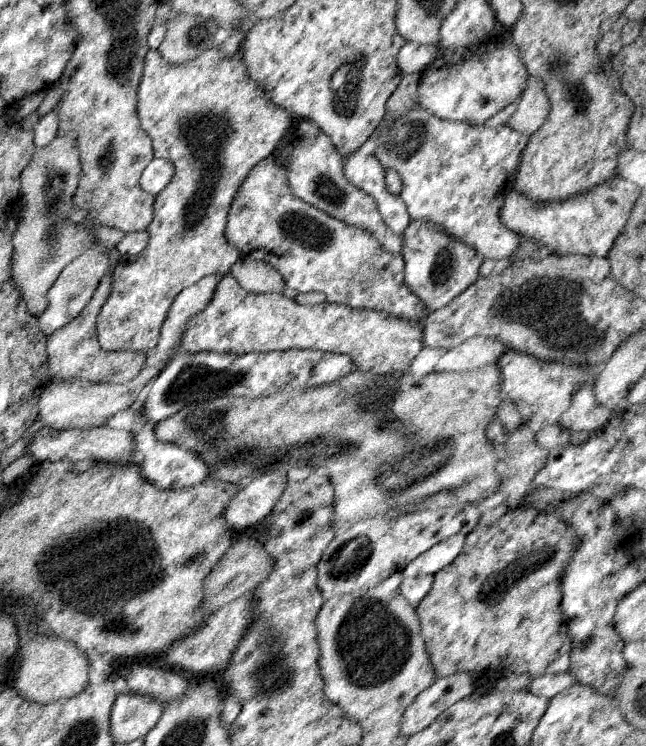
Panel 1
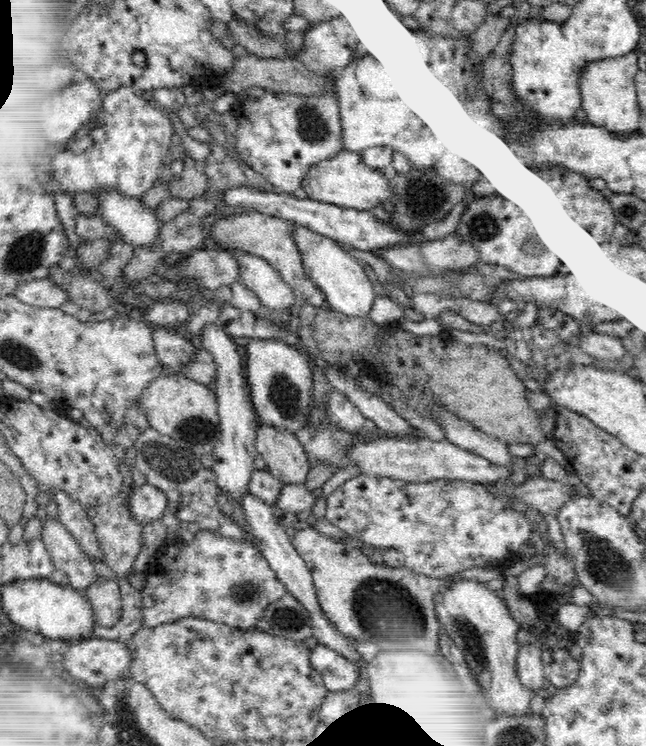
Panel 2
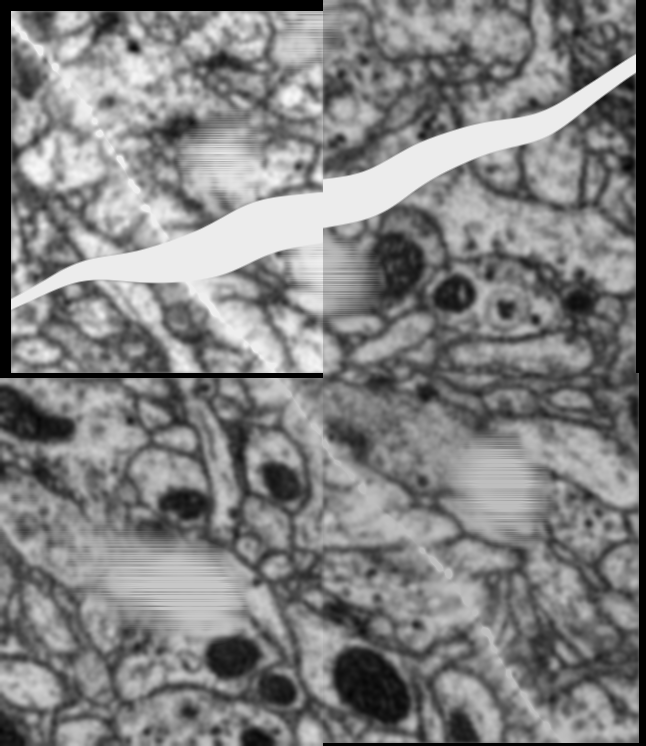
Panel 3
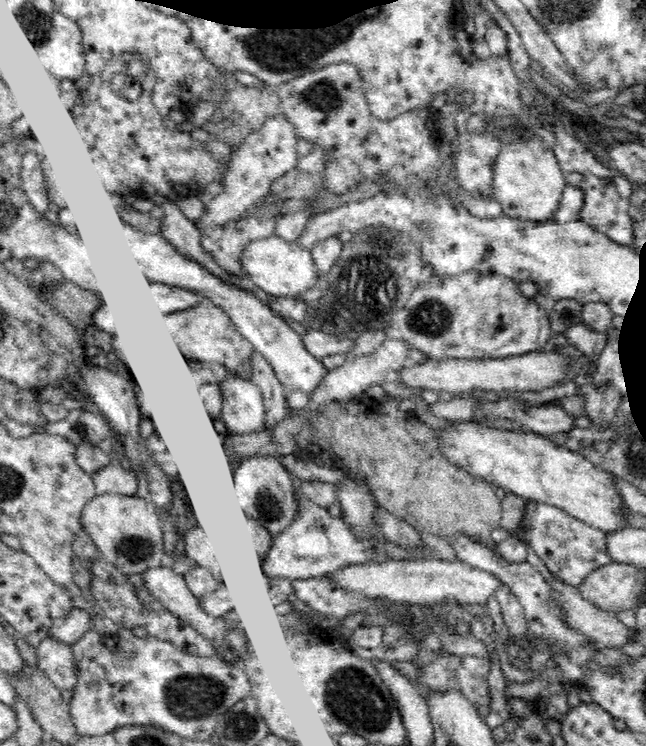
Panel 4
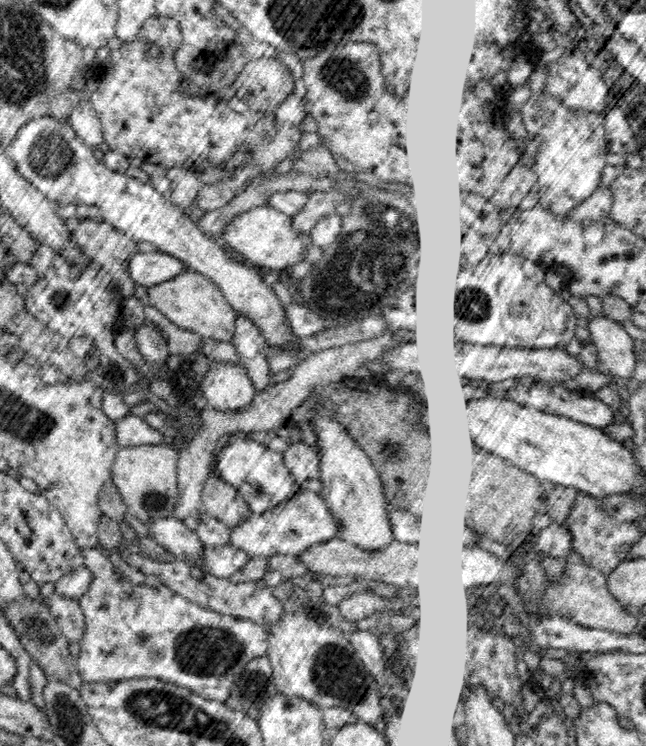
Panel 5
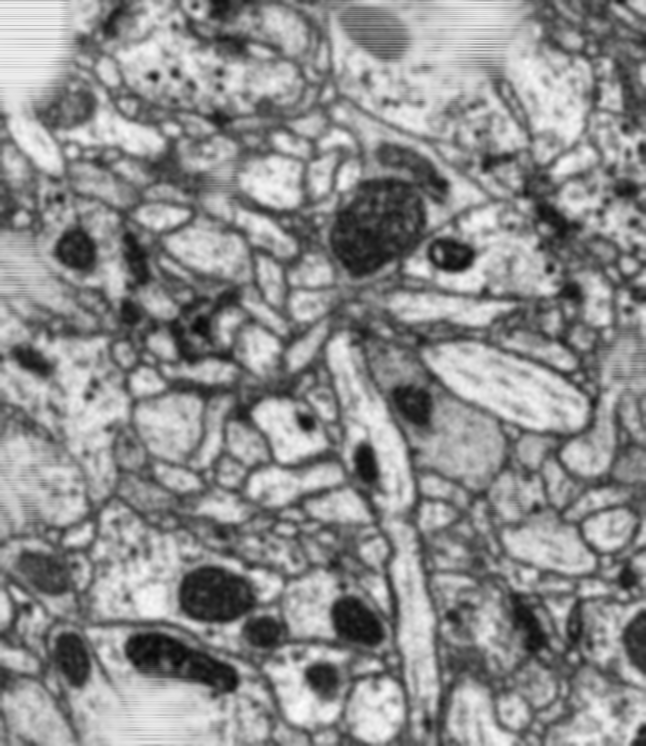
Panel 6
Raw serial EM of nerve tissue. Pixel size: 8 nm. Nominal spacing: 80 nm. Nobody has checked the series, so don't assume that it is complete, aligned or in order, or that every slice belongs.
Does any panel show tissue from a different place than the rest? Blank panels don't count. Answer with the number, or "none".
1

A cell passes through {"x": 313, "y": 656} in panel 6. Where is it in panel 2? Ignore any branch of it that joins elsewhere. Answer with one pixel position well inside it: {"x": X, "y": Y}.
{"x": 340, "y": 675}

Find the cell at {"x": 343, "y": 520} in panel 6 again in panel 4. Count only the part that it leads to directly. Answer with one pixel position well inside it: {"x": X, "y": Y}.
{"x": 413, "y": 582}

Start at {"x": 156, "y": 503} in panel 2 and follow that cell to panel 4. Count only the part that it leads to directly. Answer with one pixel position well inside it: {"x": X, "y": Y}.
{"x": 68, "y": 629}

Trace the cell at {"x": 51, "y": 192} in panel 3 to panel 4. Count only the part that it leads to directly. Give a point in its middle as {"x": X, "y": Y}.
{"x": 0, "y": 220}

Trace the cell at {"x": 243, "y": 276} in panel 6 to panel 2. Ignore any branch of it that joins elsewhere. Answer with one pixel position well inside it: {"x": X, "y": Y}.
{"x": 272, "y": 239}

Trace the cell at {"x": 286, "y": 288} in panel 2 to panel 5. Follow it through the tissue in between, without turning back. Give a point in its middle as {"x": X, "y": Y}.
{"x": 228, "y": 387}

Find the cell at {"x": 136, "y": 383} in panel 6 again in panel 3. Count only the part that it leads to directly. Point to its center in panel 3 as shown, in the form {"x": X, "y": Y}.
{"x": 179, "y": 437}

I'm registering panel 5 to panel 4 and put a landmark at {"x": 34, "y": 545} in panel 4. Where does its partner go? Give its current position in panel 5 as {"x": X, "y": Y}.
{"x": 59, "y": 491}

